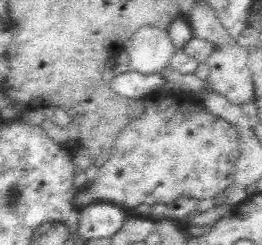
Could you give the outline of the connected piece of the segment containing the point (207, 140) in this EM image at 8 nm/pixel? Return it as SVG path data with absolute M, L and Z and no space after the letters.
M183 95L179 97L166 96L157 97L157 99L149 99L145 101L146 111L145 114L136 121L133 121L131 125L125 126L115 139L115 143L111 149L111 157L99 167L98 173L93 181L91 181L81 192L75 195L74 203L78 207L86 206L92 204L93 202L111 202L117 205L123 205L123 207L139 207L141 204L148 208L149 206L155 204L168 204L179 197L194 197L195 201L200 201L202 199L210 199L213 195L223 192L227 187L231 186L233 179L235 178L235 165L239 159L239 134L238 131L227 121L219 119L208 112L205 112L201 106L197 103L193 103L193 99L187 99Z

